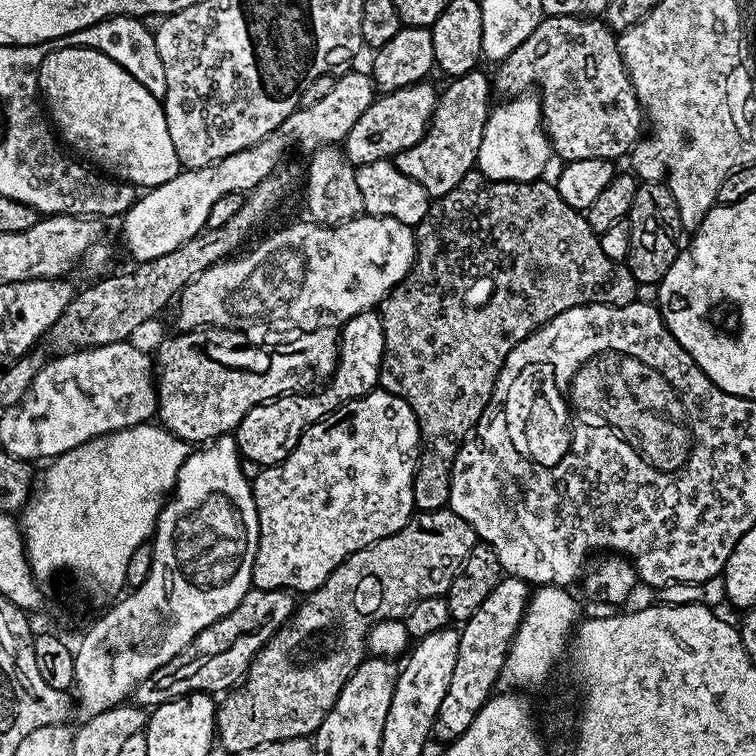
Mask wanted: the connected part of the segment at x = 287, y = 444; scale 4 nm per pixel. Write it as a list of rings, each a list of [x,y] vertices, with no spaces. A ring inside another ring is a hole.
[[[379,311],[359,312],[349,320],[343,321],[338,332],[338,343],[340,355],[336,358],[336,370],[327,381],[326,387],[320,390],[325,392],[278,396],[266,404],[254,406],[244,415],[242,422],[238,422],[234,429],[236,449],[247,463],[249,460],[250,463],[256,464],[255,466],[280,464],[292,453],[294,446],[311,424],[318,423],[341,404],[357,400],[379,385],[384,353],[384,331]]]

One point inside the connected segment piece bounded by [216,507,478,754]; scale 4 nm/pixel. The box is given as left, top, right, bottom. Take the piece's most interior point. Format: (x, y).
(293, 682)

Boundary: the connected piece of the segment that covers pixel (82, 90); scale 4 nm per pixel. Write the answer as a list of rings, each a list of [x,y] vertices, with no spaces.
[[[57,47],[42,58],[38,92],[59,139],[77,157],[93,160],[88,162],[101,173],[147,190],[170,182],[182,171],[174,142],[170,142],[161,97],[150,94],[106,54],[89,48]]]

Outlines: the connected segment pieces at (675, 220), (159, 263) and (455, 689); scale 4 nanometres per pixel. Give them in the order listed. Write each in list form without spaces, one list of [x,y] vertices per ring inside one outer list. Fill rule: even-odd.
[[[641,183],[638,194],[634,194],[634,206],[630,206],[627,221],[630,226],[627,266],[637,285],[659,285],[666,270],[674,266],[674,258],[678,258],[682,247],[682,239],[680,240],[682,229],[674,194],[670,194],[670,190],[664,184]]]
[[[281,166],[268,175],[266,180],[258,182],[254,190],[244,196],[242,210],[230,218],[223,226],[208,228],[195,236],[190,242],[162,254],[162,258],[141,260],[129,272],[121,276],[108,276],[89,288],[75,293],[65,312],[58,318],[50,331],[50,339],[56,350],[79,350],[97,348],[113,344],[119,340],[128,340],[143,326],[152,320],[168,303],[179,297],[192,280],[197,280],[208,268],[213,268],[221,260],[241,251],[240,243],[295,190],[301,187],[302,172],[296,168]]]
[[[505,575],[490,590],[486,602],[474,610],[470,619],[463,621],[459,629],[458,658],[454,661],[454,674],[450,674],[450,686],[446,686],[446,694],[442,698],[442,706],[438,706],[438,714],[432,723],[432,736],[435,739],[451,742],[466,730],[470,730],[470,722],[482,710],[487,700],[491,700],[497,691],[496,683],[501,683],[504,675],[504,663],[508,652],[512,649],[512,639],[516,637],[518,626],[528,608],[530,585],[517,576]]]

